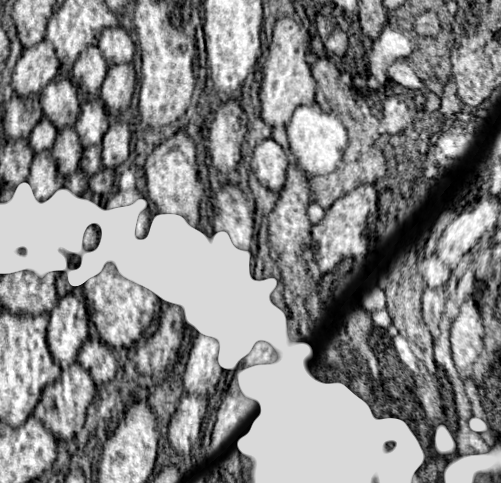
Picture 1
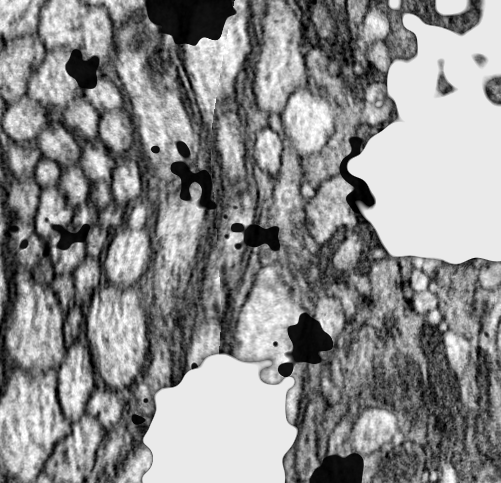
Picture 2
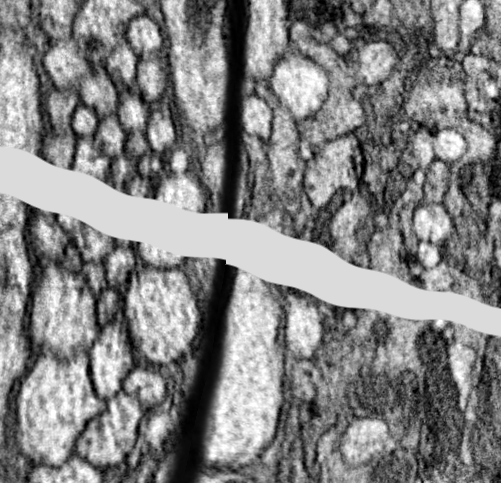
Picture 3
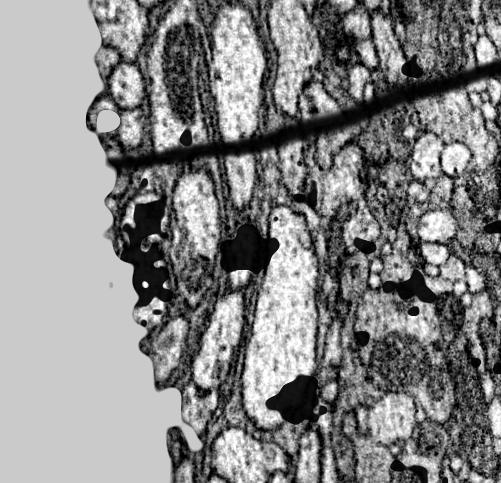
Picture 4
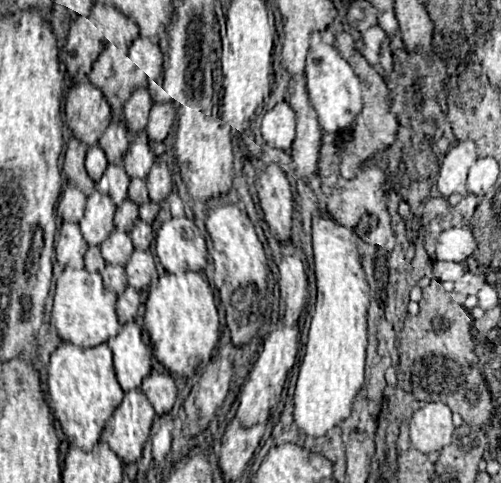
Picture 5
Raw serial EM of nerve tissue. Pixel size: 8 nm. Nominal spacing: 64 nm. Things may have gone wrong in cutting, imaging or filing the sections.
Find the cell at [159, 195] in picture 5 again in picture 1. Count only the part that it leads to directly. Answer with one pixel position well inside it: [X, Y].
[117, 140]

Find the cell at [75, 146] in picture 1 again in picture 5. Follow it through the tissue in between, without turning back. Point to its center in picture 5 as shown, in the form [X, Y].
[115, 184]

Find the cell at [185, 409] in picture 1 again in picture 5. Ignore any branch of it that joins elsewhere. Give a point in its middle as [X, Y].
[236, 454]

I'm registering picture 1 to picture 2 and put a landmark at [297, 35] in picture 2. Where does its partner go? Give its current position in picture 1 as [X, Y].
[303, 44]

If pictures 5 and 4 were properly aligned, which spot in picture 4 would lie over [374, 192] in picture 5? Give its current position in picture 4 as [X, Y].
[353, 179]

